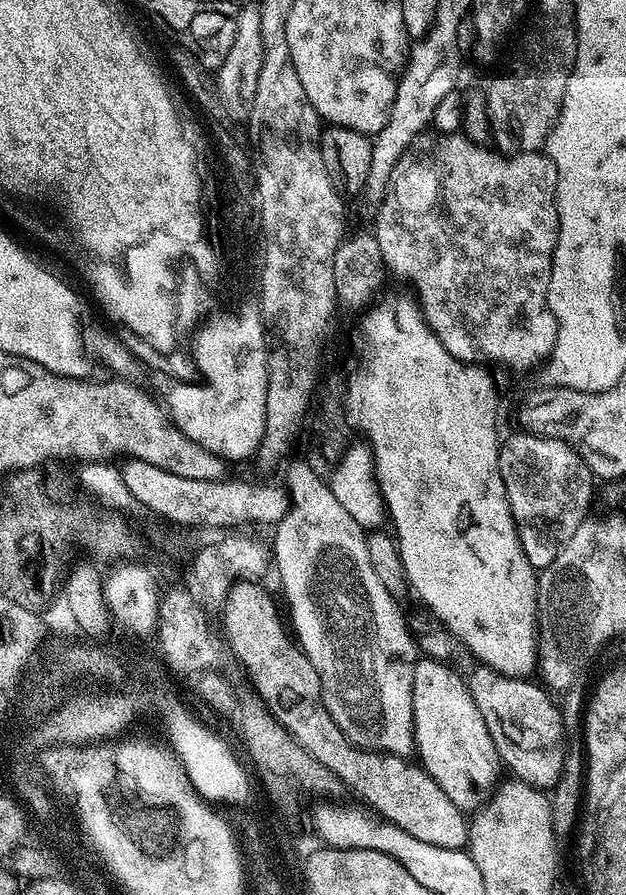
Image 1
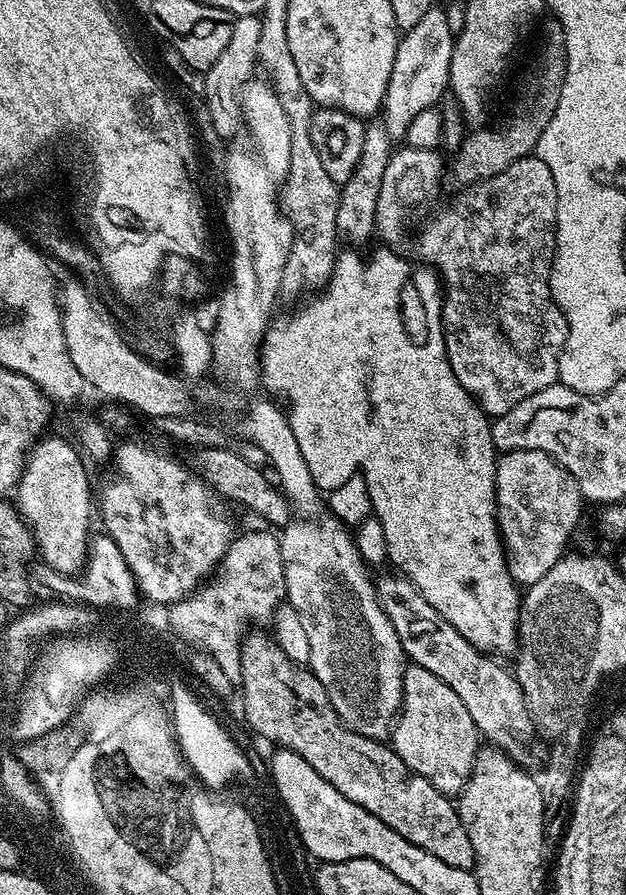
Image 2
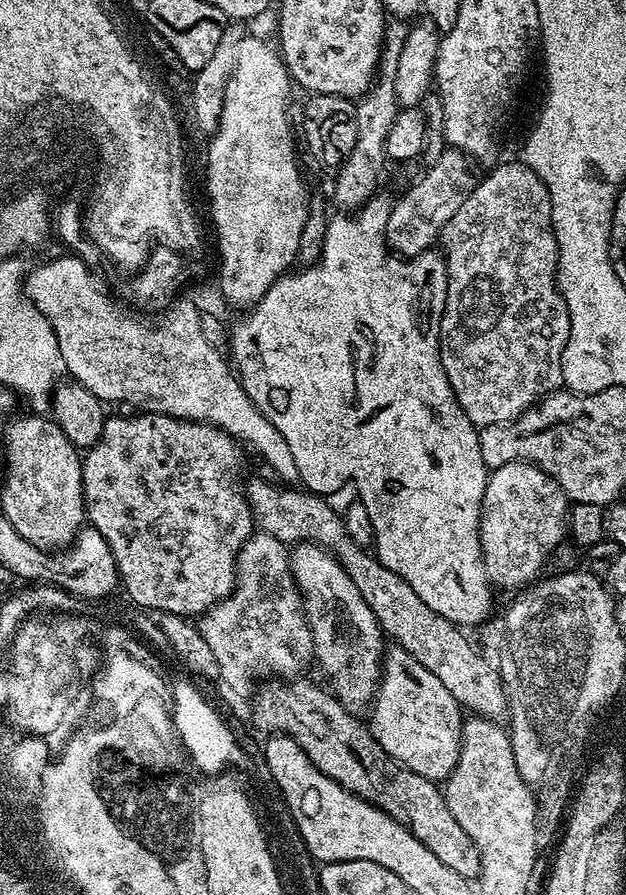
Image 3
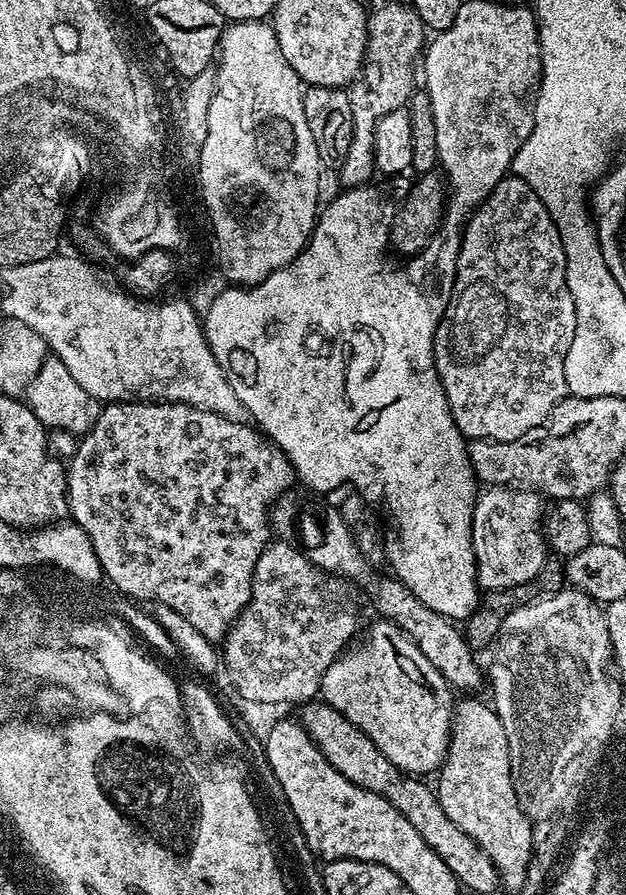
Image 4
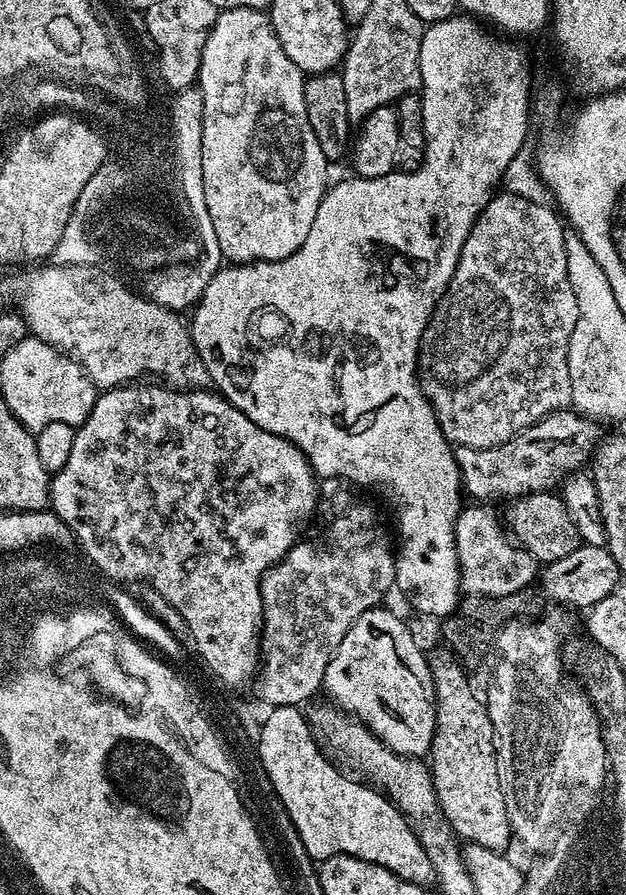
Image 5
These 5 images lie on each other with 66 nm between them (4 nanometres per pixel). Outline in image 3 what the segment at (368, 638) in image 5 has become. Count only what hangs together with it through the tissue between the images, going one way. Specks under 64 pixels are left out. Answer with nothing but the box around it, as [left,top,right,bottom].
[371,646,462,780]

